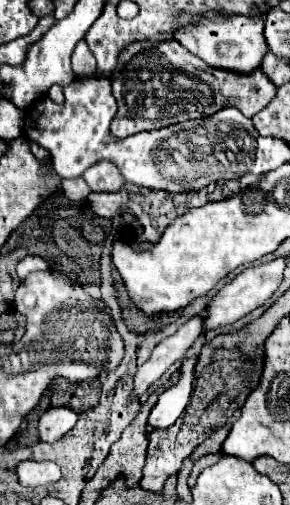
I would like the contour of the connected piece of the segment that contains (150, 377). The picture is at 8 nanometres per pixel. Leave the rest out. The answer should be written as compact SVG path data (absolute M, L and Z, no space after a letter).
M202 317L188 319L174 335L166 337L156 345L150 359L136 371L134 389L128 401L136 401L152 383L156 383L172 363L182 359L182 355L192 347L192 343L202 333Z

